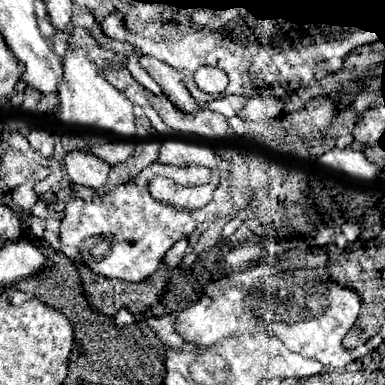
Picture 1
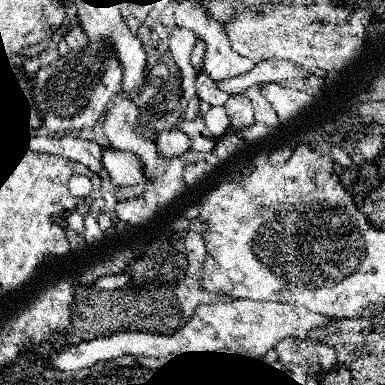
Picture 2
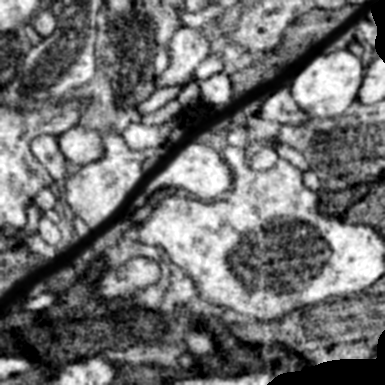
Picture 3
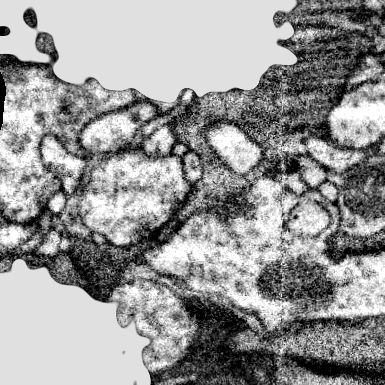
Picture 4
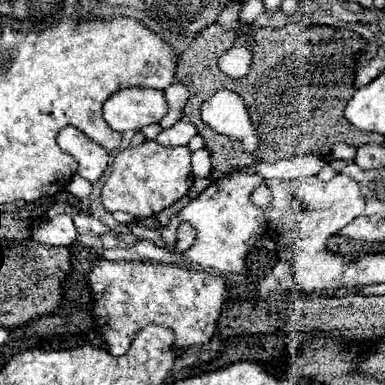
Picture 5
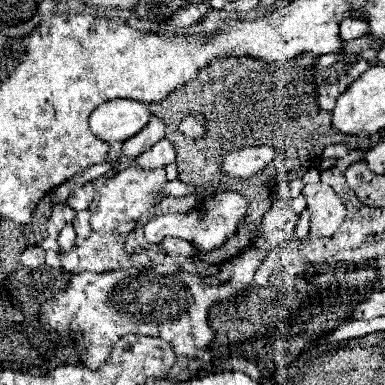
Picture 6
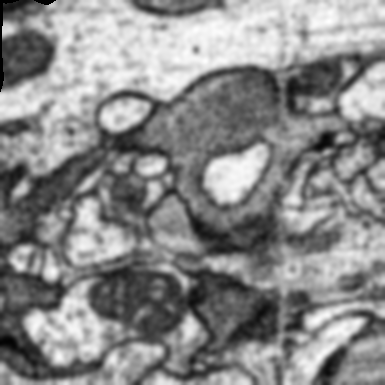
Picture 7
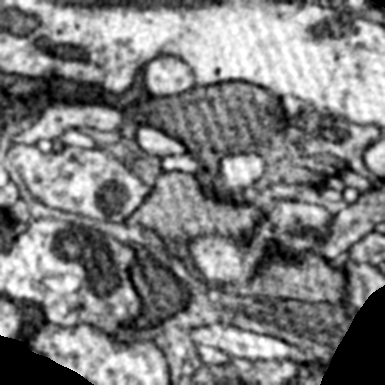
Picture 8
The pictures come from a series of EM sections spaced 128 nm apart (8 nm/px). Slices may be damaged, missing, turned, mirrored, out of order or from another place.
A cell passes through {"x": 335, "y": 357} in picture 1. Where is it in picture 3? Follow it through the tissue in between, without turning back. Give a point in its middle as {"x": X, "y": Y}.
{"x": 292, "y": 256}

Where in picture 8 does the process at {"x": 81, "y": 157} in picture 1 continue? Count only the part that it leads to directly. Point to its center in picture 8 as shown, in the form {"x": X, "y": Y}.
{"x": 166, "y": 76}

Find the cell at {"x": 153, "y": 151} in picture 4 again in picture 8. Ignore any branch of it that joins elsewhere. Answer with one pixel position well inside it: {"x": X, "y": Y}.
{"x": 153, "y": 143}

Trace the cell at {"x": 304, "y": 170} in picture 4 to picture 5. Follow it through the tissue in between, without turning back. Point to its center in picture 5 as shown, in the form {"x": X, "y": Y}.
{"x": 341, "y": 151}

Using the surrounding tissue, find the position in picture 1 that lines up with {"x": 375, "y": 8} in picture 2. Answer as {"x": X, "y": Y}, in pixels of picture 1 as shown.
{"x": 330, "y": 34}

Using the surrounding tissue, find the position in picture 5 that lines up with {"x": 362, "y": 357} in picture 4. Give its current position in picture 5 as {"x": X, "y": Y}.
{"x": 374, "y": 348}

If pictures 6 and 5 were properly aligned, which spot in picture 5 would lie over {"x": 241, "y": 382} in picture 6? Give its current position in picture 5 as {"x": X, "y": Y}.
{"x": 252, "y": 368}

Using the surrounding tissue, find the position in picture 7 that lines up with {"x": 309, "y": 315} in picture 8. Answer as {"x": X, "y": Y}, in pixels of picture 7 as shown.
{"x": 354, "y": 270}

